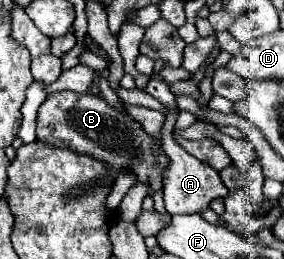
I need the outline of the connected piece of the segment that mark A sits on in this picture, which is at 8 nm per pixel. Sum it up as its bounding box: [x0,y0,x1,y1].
[145,59,229,214]

